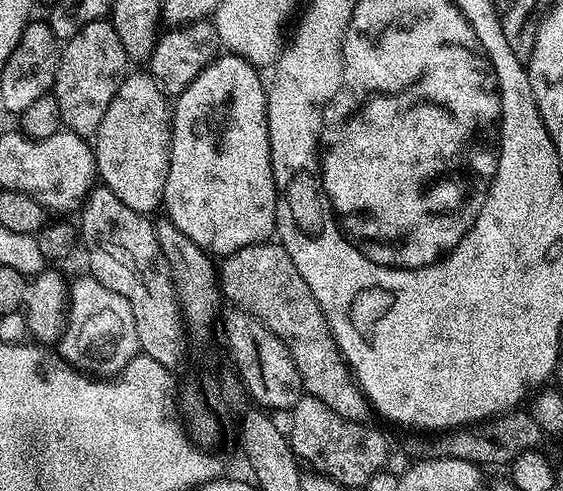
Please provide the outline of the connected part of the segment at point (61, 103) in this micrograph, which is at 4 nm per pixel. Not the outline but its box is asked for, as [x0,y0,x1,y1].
[54,19,129,137]

